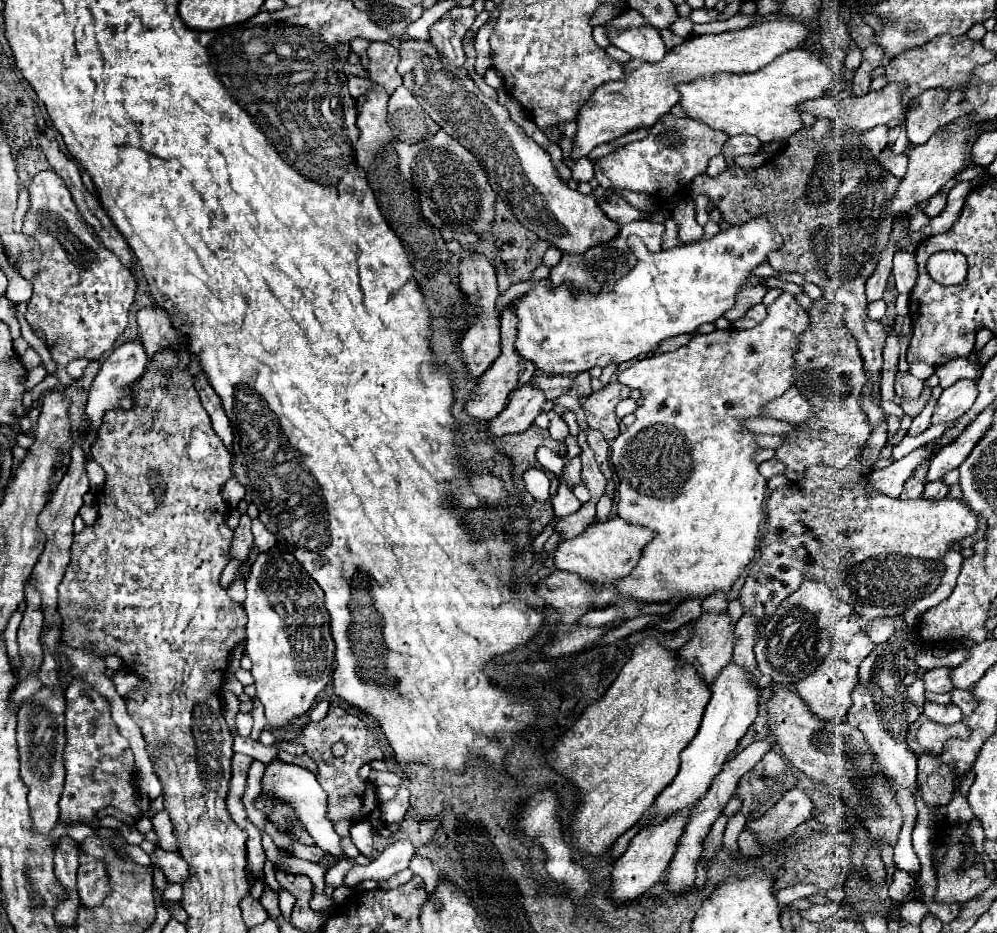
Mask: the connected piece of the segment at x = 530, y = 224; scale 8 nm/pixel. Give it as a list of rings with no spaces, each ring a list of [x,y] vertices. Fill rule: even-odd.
[[[405,39],[399,41],[397,51],[397,71],[403,77],[403,85],[441,129],[451,133],[475,155],[479,165],[485,169],[493,191],[529,231],[563,253],[573,255],[585,253],[591,245],[611,241],[617,235],[619,225],[599,209],[593,193],[583,195],[577,189],[571,189],[559,177],[549,153],[527,137],[515,121],[511,121],[505,107],[495,99],[485,97],[465,69],[453,67],[429,41]]]

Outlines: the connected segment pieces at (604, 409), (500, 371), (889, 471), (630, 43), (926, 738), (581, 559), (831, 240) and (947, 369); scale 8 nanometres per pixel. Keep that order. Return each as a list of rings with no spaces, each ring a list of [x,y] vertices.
[[[609,383],[603,391],[591,393],[587,397],[585,403],[585,415],[587,415],[587,423],[591,429],[601,431],[605,437],[609,437],[607,441],[611,441],[613,437],[617,437],[619,431],[619,423],[617,423],[617,415],[615,415],[615,405],[623,399],[629,397],[629,387],[621,385],[621,383]]]
[[[511,301],[503,311],[501,311],[501,355],[493,361],[493,365],[481,375],[481,381],[475,389],[475,393],[471,395],[471,401],[465,405],[465,411],[469,415],[473,415],[475,419],[493,419],[501,413],[501,409],[505,407],[507,395],[517,389],[517,385],[523,385],[527,381],[531,381],[531,377],[535,375],[537,367],[533,361],[525,361],[519,351],[515,349],[515,339],[517,339],[517,315],[513,313],[515,303]]]
[[[919,447],[919,449],[915,449],[913,453],[905,455],[903,459],[893,461],[889,467],[871,471],[869,477],[867,477],[867,493],[879,491],[879,493],[883,493],[883,495],[889,495],[889,497],[897,499],[899,493],[901,493],[903,483],[909,479],[909,475],[913,473],[913,469],[915,469],[921,461],[931,459],[931,457],[933,457],[933,453],[929,453],[927,449]]]
[[[635,27],[635,29],[609,29],[609,41],[627,51],[631,59],[641,59],[649,63],[659,63],[667,55],[667,47],[661,41],[655,27]]]
[[[927,719],[917,731],[917,739],[925,751],[941,753],[949,739],[967,739],[969,733],[971,729],[963,721],[959,721],[957,725],[941,725]]]
[[[615,515],[609,521],[603,521],[603,523],[597,521],[597,523],[589,525],[585,529],[585,533],[577,535],[573,539],[561,541],[553,553],[555,555],[555,567],[561,571],[577,573],[577,575],[597,583],[601,587],[601,595],[597,599],[597,605],[605,607],[609,601],[619,597],[615,581],[627,577],[635,569],[637,561],[641,559],[643,547],[653,539],[653,535],[655,533],[651,529],[627,523],[625,519]]]
[[[819,117],[815,125],[811,125],[809,129],[803,127],[799,129],[799,133],[789,137],[787,145],[779,153],[775,153],[771,159],[767,159],[761,167],[741,169],[733,165],[717,177],[699,175],[691,181],[689,195],[691,197],[697,197],[697,193],[707,195],[709,201],[721,211],[723,219],[729,221],[731,225],[739,225],[761,215],[769,217],[773,225],[777,225],[777,231],[785,235],[783,249],[769,255],[769,265],[779,273],[793,273],[783,269],[797,269],[795,273],[801,273],[809,283],[815,283],[823,289],[825,299],[847,307],[845,323],[859,343],[859,351],[865,363],[865,375],[867,375],[867,383],[861,393],[861,405],[869,425],[877,427],[879,423],[883,423],[885,413],[873,395],[873,385],[881,377],[883,347],[885,347],[887,331],[879,321],[871,321],[867,317],[865,283],[873,275],[881,259],[881,253],[885,251],[889,243],[889,235],[893,231],[893,215],[889,213],[889,205],[901,179],[881,167],[881,163],[873,157],[873,151],[861,145],[861,135],[863,133],[857,129],[845,129],[841,131],[837,139],[837,135],[833,135],[833,121],[829,117],[825,119]]]
[[[959,357],[959,359],[947,361],[945,365],[939,365],[939,367],[935,369],[935,373],[937,373],[939,379],[941,379],[939,385],[941,385],[943,389],[947,389],[947,387],[951,387],[955,381],[959,381],[959,379],[979,379],[981,369],[977,369],[973,361],[969,361],[969,359],[965,359],[965,357]]]

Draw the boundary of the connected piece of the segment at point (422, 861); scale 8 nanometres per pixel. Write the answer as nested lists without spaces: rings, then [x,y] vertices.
[[[413,855],[411,863],[409,863],[409,869],[425,881],[425,889],[427,889],[427,893],[433,893],[433,889],[435,889],[435,881],[439,879],[439,871],[435,869],[433,861],[427,859],[427,857],[421,857],[421,855]]]

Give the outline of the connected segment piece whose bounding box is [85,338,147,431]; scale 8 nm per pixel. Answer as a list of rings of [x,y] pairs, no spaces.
[[[137,338],[133,341],[127,341],[123,343],[121,347],[117,347],[101,365],[95,381],[91,383],[91,389],[89,389],[89,399],[87,399],[87,409],[85,409],[85,415],[89,417],[89,425],[93,425],[93,431],[97,431],[99,423],[101,423],[101,417],[107,409],[113,409],[113,407],[125,407],[125,403],[131,403],[129,401],[129,395],[125,395],[127,387],[131,385],[131,381],[135,381],[137,377],[141,377],[143,369],[147,365],[147,353],[141,341]]]

